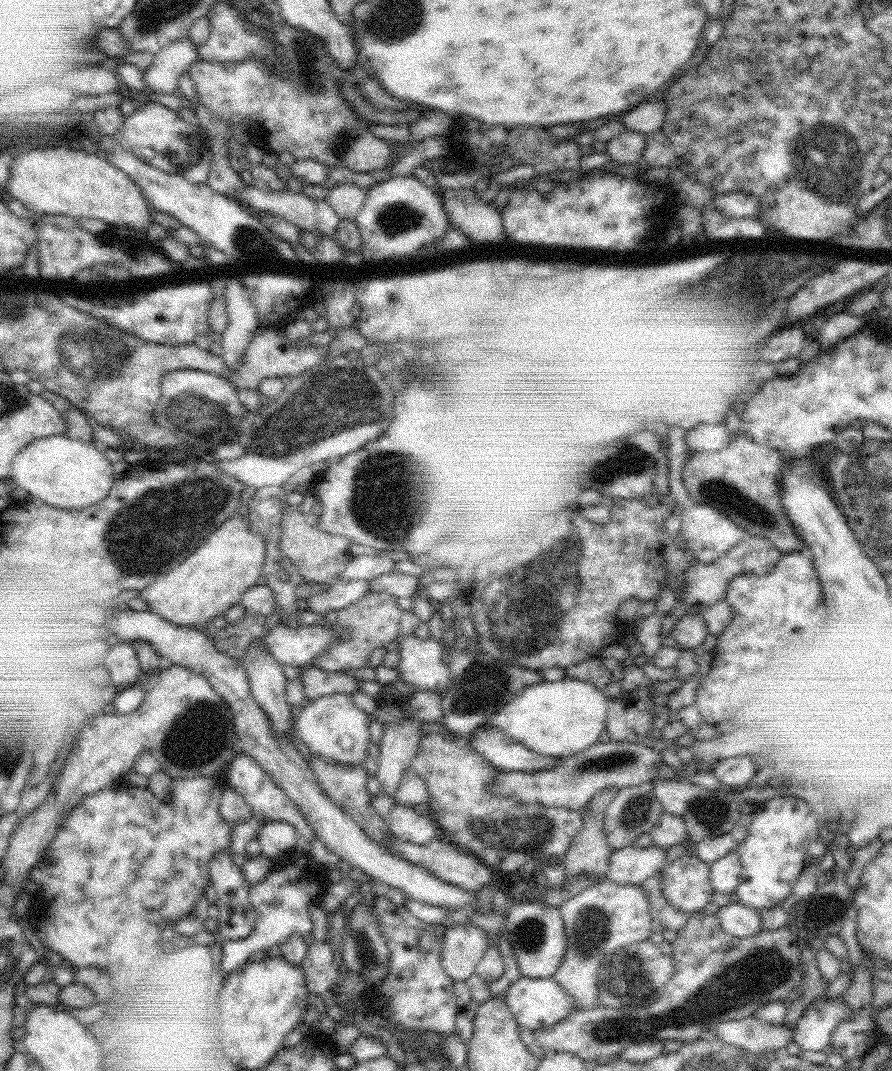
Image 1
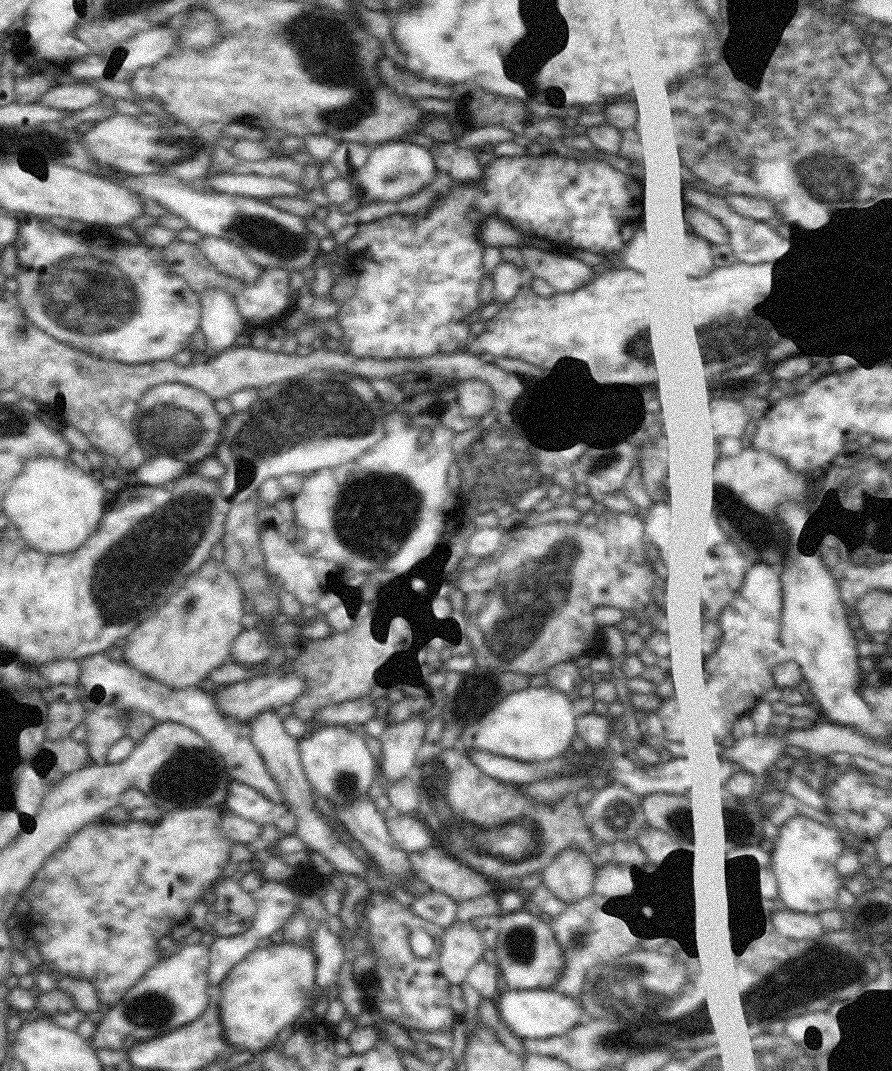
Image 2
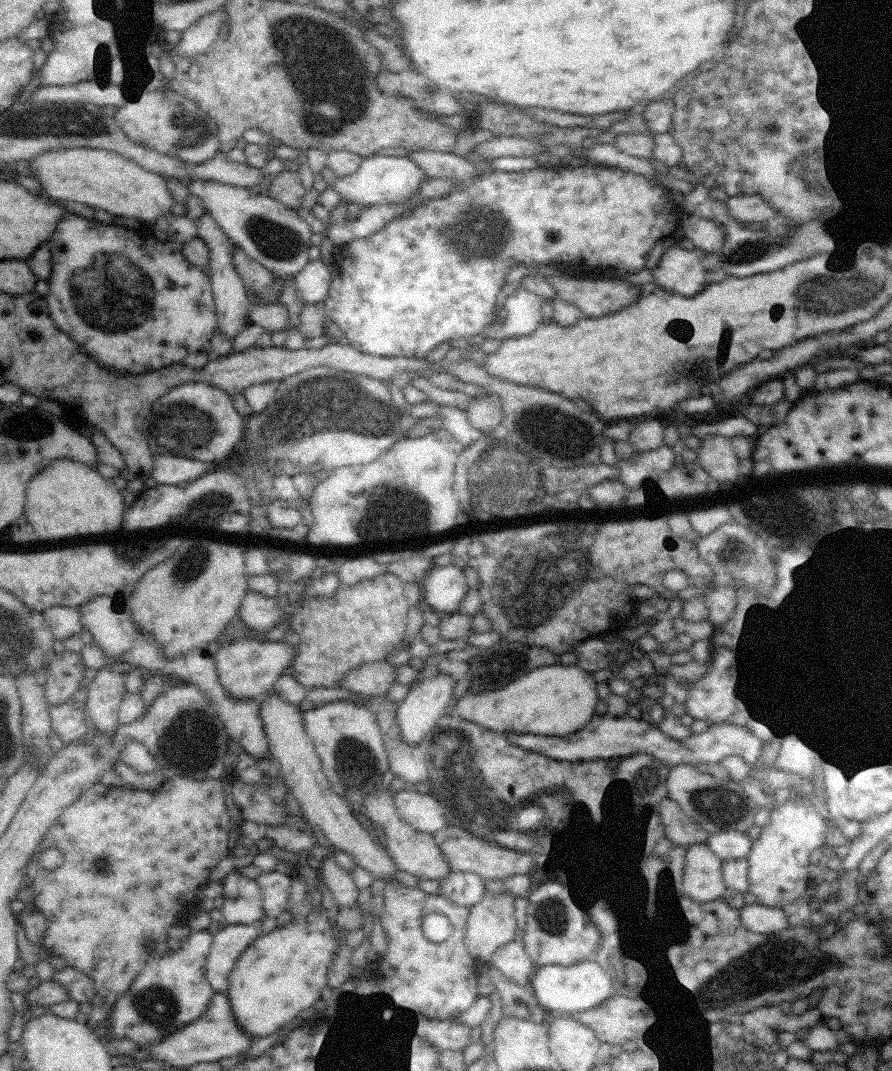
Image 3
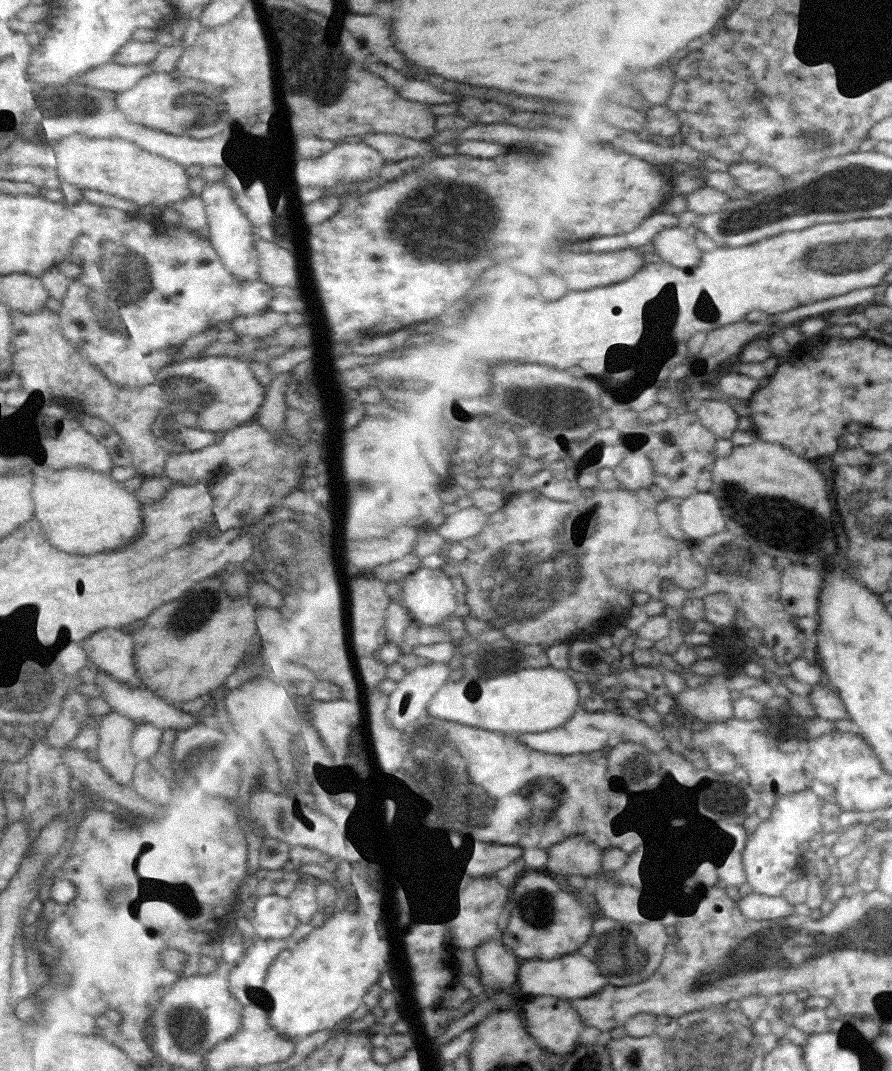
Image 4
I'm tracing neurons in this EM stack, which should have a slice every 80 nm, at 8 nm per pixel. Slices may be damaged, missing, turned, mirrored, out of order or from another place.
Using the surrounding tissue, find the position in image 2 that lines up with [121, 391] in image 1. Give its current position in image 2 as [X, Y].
[105, 408]

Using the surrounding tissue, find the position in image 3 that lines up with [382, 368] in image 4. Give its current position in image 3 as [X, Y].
[420, 385]

